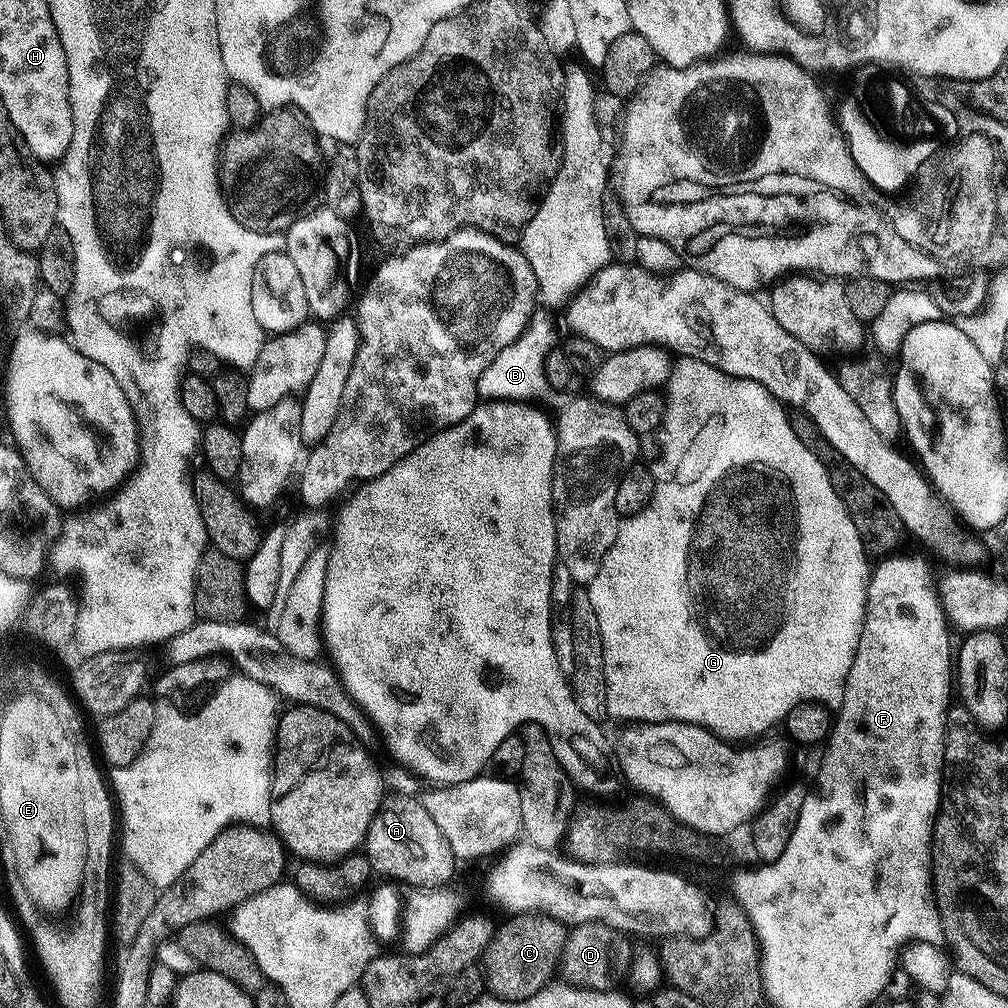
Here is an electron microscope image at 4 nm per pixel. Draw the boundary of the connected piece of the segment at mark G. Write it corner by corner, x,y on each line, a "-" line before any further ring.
680,356
673,363
672,372
668,375
664,398
664,421
660,423
658,439
664,449
656,460
656,465
651,465
650,471
654,482
654,494
650,502
638,514
627,517
616,529
616,537
610,546
610,550
604,556
604,564
598,570
596,577
600,580
628,580
628,588
595,588
593,584
587,585
586,591
590,598
590,606
594,606
594,614
598,614
598,630
602,634
602,646
604,647
604,669
606,670
606,698
608,699
608,716
616,720
628,720
624,722
639,722
641,724
693,724
699,728
705,728
707,732
713,732
721,740
729,742
748,742
751,736
760,736
767,728
779,725
799,704
822,704
825,706
839,706
844,703
844,686
850,666
856,657
856,647
862,634
864,625
864,611
868,608
868,577
870,575
869,553
860,531
854,526
842,498
836,493
836,487
832,485
829,465
820,461
821,457
808,447
805,441
794,434
792,422
785,405
781,404
763,391
758,382
747,380
741,376
731,376
721,368
715,368
713,364
707,364
701,360
695,360
693,356

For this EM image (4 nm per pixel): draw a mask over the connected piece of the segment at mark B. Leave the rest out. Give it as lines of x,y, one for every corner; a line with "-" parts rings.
533,319
529,327
524,329
523,334
515,342
516,348
506,346
508,352
501,350
504,356
493,358
490,366
480,376
484,384
476,383
476,391
482,396
488,392
483,399
488,402
498,400
519,400
521,402
544,402
554,396
554,389
550,386
548,376
544,372
544,362
548,359
548,353
557,347
556,332
544,320

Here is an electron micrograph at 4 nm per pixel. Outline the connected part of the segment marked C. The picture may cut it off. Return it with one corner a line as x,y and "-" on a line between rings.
525,912
523,914
512,914
507,917
504,925
497,927
492,934
492,941
482,957
482,971
487,991
499,1000
525,1000
538,990
547,988
553,983
557,975
562,950
568,941
569,929
560,920
552,916
546,916
538,912

